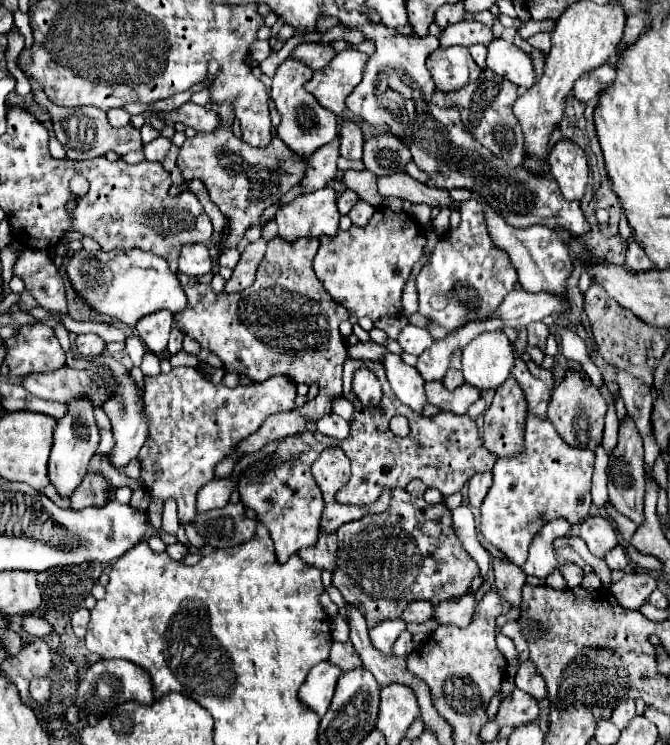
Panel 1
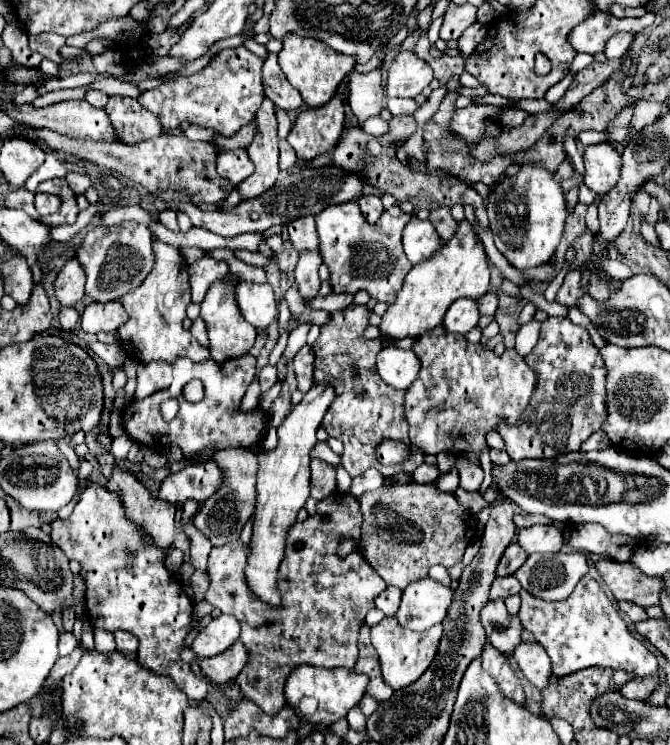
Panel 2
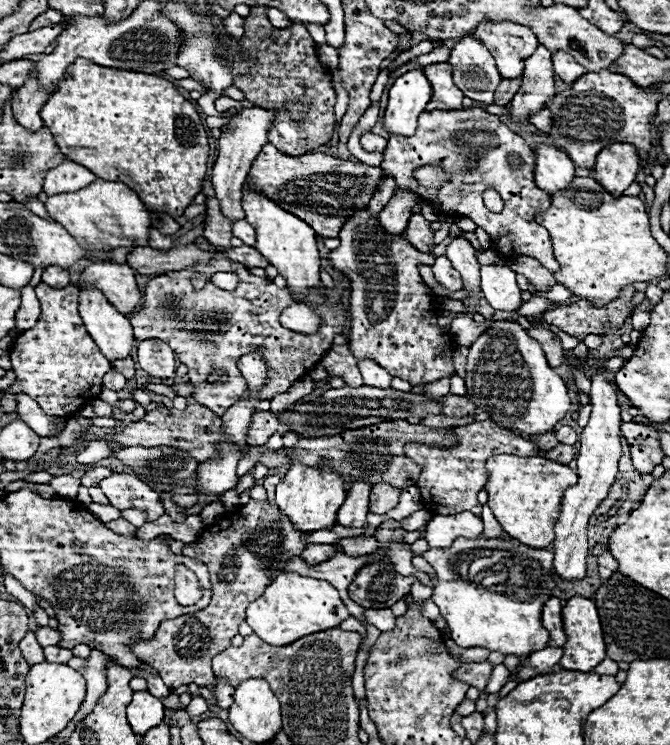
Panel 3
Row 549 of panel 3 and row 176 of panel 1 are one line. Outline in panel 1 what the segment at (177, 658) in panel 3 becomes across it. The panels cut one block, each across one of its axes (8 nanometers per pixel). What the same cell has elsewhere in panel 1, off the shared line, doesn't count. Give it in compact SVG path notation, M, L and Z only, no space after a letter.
M218 108L220 128L214 132L198 132L194 138L186 138L178 152L176 166L186 180L200 178L210 194L210 200L230 218L230 230L226 234L226 246L236 246L242 242L244 232L258 224L262 212L276 204L294 184L304 178L306 160L294 154L278 136L264 148L252 148L240 142L232 132L232 120L228 116L232 108Z

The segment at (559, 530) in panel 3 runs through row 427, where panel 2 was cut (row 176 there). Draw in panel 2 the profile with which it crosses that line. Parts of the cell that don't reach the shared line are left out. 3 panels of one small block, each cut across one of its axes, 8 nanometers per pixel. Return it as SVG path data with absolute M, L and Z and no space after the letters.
M600 142L586 146L584 150L586 176L584 184L598 196L608 194L620 178L620 154L610 142Z

